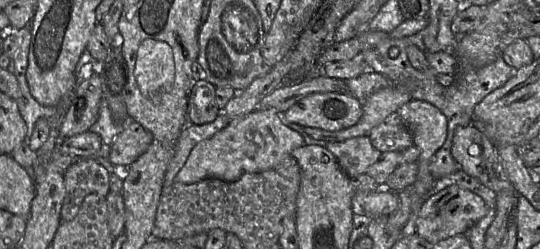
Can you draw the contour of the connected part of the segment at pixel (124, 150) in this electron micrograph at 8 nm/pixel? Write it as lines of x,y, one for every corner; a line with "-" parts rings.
136,121
124,123
124,130
116,135
107,149
106,159
113,165
129,166
150,146
153,135

